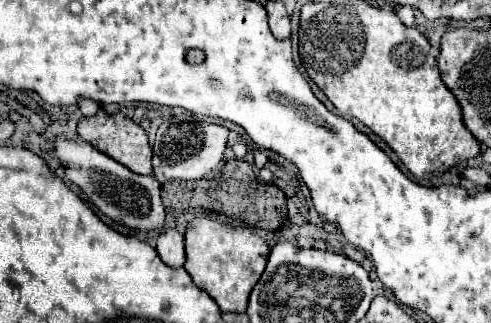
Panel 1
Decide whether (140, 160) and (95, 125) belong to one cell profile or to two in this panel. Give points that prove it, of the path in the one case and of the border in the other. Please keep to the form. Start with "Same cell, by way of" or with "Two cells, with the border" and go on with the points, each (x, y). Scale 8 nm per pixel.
Same cell, by way of (122, 137)

